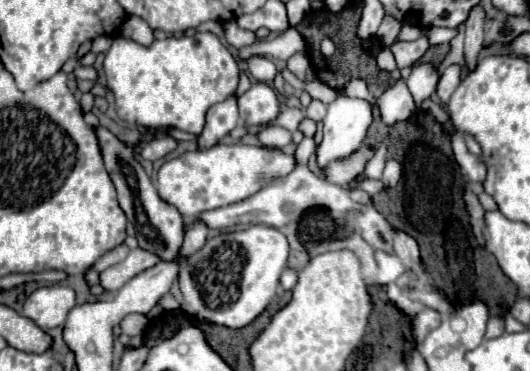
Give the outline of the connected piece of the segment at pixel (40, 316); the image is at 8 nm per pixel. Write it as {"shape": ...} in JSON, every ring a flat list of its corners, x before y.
{"shape":[[46,286,34,290,24,302,24,316,48,330,64,324,66,314,76,306,76,294,68,286]]}

